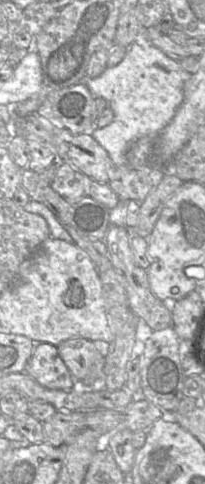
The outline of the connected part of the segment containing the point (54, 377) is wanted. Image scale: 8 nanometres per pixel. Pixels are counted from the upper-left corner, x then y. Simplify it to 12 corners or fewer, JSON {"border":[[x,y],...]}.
{"border":[[35,343],[25,373],[52,390],[78,384],[58,346]]}

